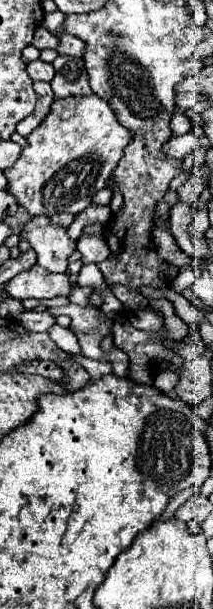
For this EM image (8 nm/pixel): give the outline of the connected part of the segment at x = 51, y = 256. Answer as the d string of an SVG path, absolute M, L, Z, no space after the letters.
M31 217L23 229L21 237L29 241L37 253L37 263L47 271L65 273L67 257L75 251L75 241L67 237L67 229L49 223L49 217Z

